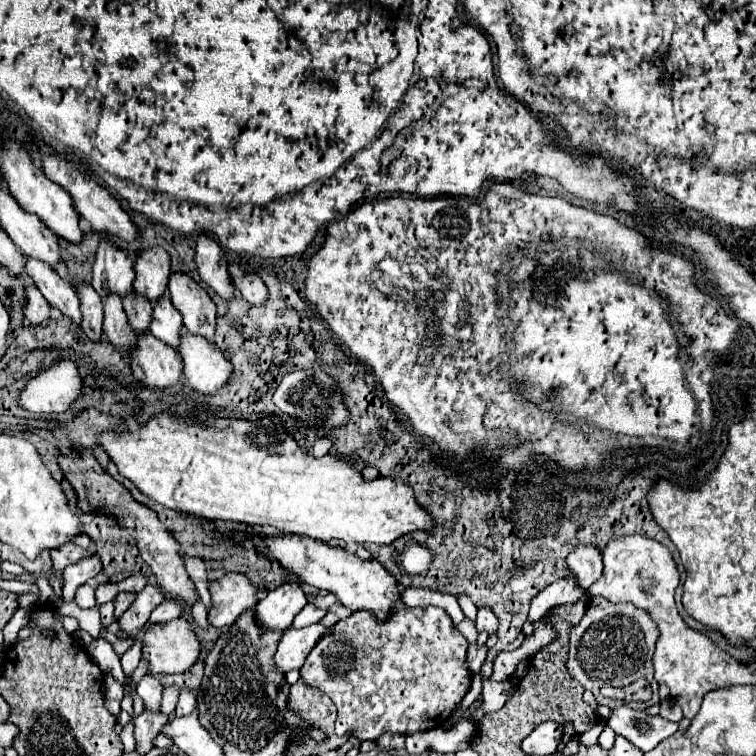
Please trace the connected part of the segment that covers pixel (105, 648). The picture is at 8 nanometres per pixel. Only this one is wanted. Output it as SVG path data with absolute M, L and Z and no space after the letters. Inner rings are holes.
M97 637L91 647L89 647L89 653L97 659L97 665L103 669L103 671L111 671L111 675L123 685L125 683L125 673L121 671L121 665L119 665L119 657L115 655L111 643L107 643L105 639Z

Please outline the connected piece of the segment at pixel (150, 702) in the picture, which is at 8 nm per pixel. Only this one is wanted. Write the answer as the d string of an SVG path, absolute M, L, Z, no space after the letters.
M145 675L139 685L137 685L137 695L143 699L143 707L145 711L149 713L159 713L161 711L161 695L163 695L163 685L151 677L151 675Z

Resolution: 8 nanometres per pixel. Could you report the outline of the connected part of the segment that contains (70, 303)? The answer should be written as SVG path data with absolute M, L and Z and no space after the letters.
M27 257L27 273L55 309L59 309L75 325L81 325L81 303L73 285L61 279L49 265L43 265L43 261L35 261L31 257Z

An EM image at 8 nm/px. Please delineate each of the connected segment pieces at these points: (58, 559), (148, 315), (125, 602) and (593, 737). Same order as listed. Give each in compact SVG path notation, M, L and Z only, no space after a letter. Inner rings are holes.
M92 540L88 549L83 549L75 543L71 545L63 545L63 549L53 549L51 551L51 559L55 563L55 571L63 571L65 567L85 559L85 557L91 557L96 552L96 542Z
M135 293L135 297L127 297L123 307L125 307L125 313L129 317L129 325L133 327L133 331L139 335L147 333L151 319L153 319L153 305L145 297L139 297Z
M122 592L113 600L114 616L118 620L123 613L129 608L129 605L136 599L136 593Z
M599 721L599 725L595 725L595 729L591 729L591 731L583 733L583 735L579 735L579 743L583 743L585 747L591 747L591 745L595 745L595 743L597 743L597 737L599 737L599 733L603 731L603 727L605 727L605 721Z

